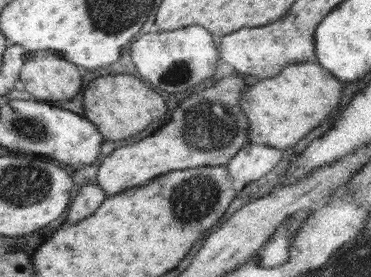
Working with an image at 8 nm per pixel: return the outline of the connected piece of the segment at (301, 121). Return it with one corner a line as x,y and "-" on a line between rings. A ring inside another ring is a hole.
306,62
286,66
278,75
264,79
242,95
242,109
250,121
250,143
288,149
324,123
342,97
342,85
320,64

